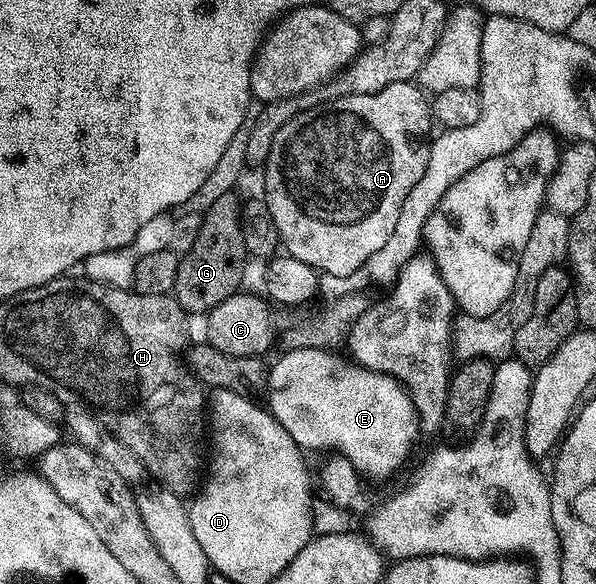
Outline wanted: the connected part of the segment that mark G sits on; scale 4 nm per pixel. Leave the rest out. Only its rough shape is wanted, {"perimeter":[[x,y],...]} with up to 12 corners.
{"perimeter":[[220,195],[179,258],[174,300],[206,315],[243,285],[242,203]]}

